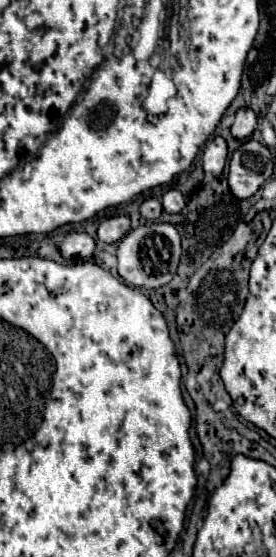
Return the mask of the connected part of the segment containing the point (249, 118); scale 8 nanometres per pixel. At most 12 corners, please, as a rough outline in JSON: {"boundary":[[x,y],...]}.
{"boundary":[[241,108],[235,114],[231,134],[245,140],[257,126],[251,108]]}

